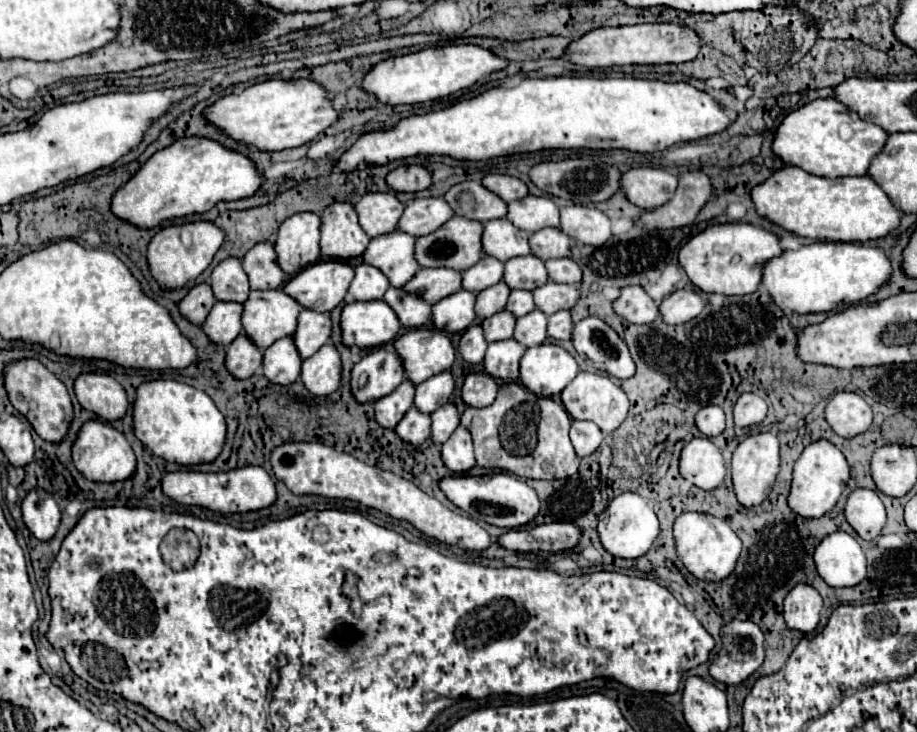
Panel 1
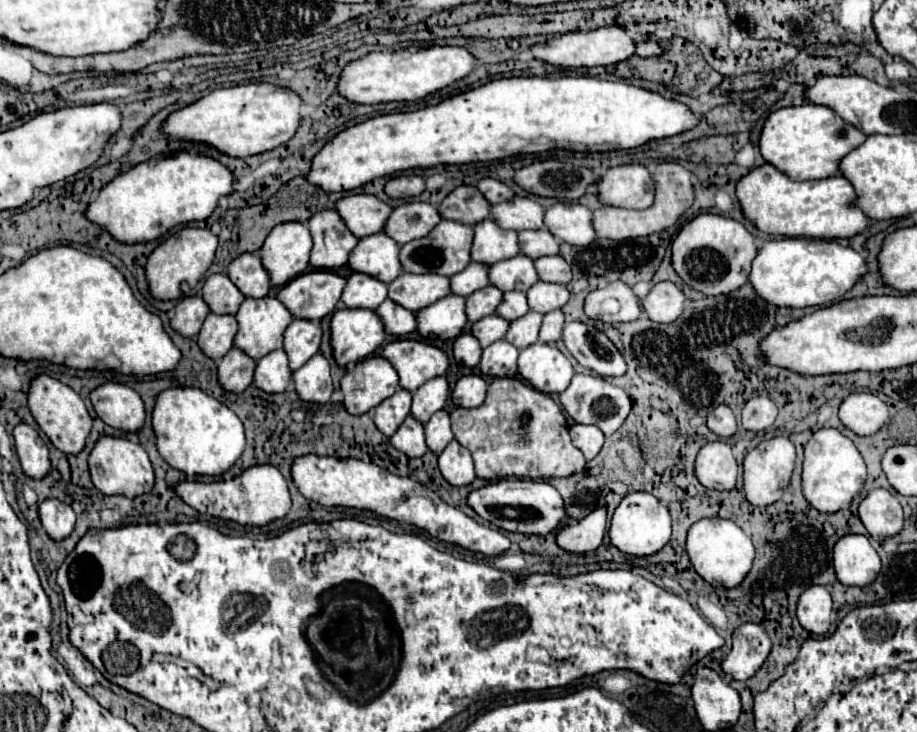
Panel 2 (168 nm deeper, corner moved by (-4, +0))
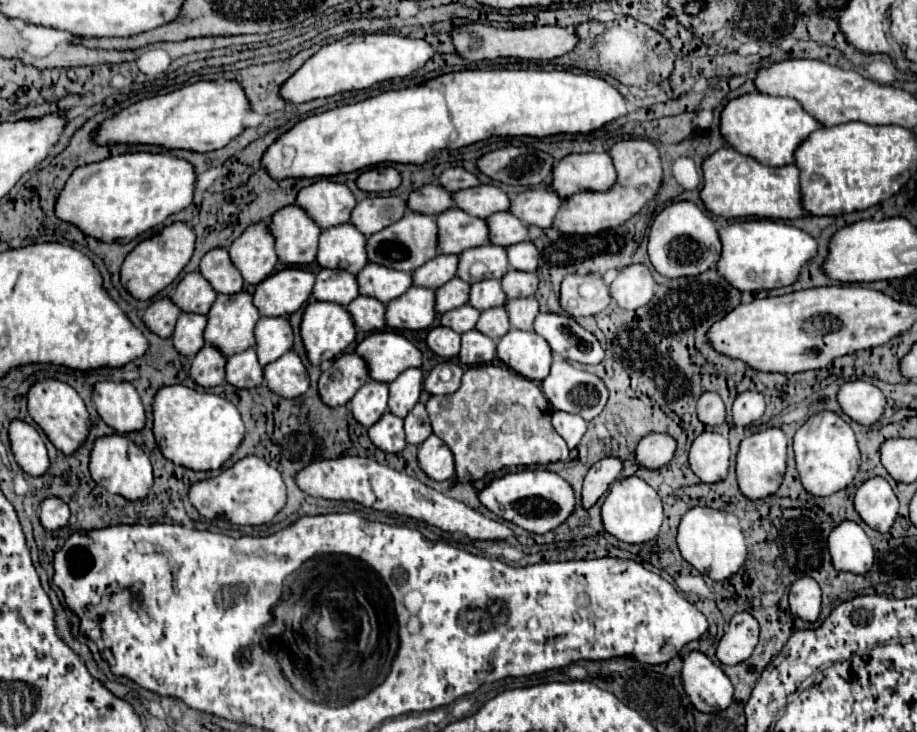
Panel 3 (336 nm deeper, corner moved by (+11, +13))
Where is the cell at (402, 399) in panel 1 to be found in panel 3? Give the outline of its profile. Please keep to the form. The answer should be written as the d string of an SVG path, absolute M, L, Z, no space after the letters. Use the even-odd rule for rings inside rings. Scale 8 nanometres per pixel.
M368 381L352 397L350 409L360 425L370 427L386 413L386 401L388 401L388 385Z

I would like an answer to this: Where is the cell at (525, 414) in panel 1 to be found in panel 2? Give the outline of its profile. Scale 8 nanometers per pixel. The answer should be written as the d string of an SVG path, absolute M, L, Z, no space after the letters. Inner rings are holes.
M495 378L481 406L451 412L451 426L461 446L471 452L479 478L517 476L547 480L577 474L585 466L583 454L571 444L569 422L561 406L549 394L517 378Z

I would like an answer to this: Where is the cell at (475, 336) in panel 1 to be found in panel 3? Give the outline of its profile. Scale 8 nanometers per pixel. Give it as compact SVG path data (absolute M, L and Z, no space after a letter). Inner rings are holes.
M432 327L426 335L426 343L432 353L452 359L460 353L460 335L448 327Z

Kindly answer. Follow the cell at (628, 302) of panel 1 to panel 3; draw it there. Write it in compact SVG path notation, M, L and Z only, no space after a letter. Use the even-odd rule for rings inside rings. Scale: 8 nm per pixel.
M568 275L562 281L560 305L568 315L588 317L598 315L610 305L608 285L592 275Z

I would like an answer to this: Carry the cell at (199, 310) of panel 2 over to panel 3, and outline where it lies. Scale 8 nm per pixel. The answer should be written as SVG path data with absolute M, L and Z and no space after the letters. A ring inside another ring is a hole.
M164 297L164 299L156 299L150 303L150 307L142 315L142 321L154 335L166 339L174 333L178 315L180 315L180 309L172 303L172 299Z

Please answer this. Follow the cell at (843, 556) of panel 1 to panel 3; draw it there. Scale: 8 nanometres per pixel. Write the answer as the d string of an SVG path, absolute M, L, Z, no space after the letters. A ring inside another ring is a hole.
M844 521L830 533L828 549L838 571L868 573L874 563L872 541L854 521Z

